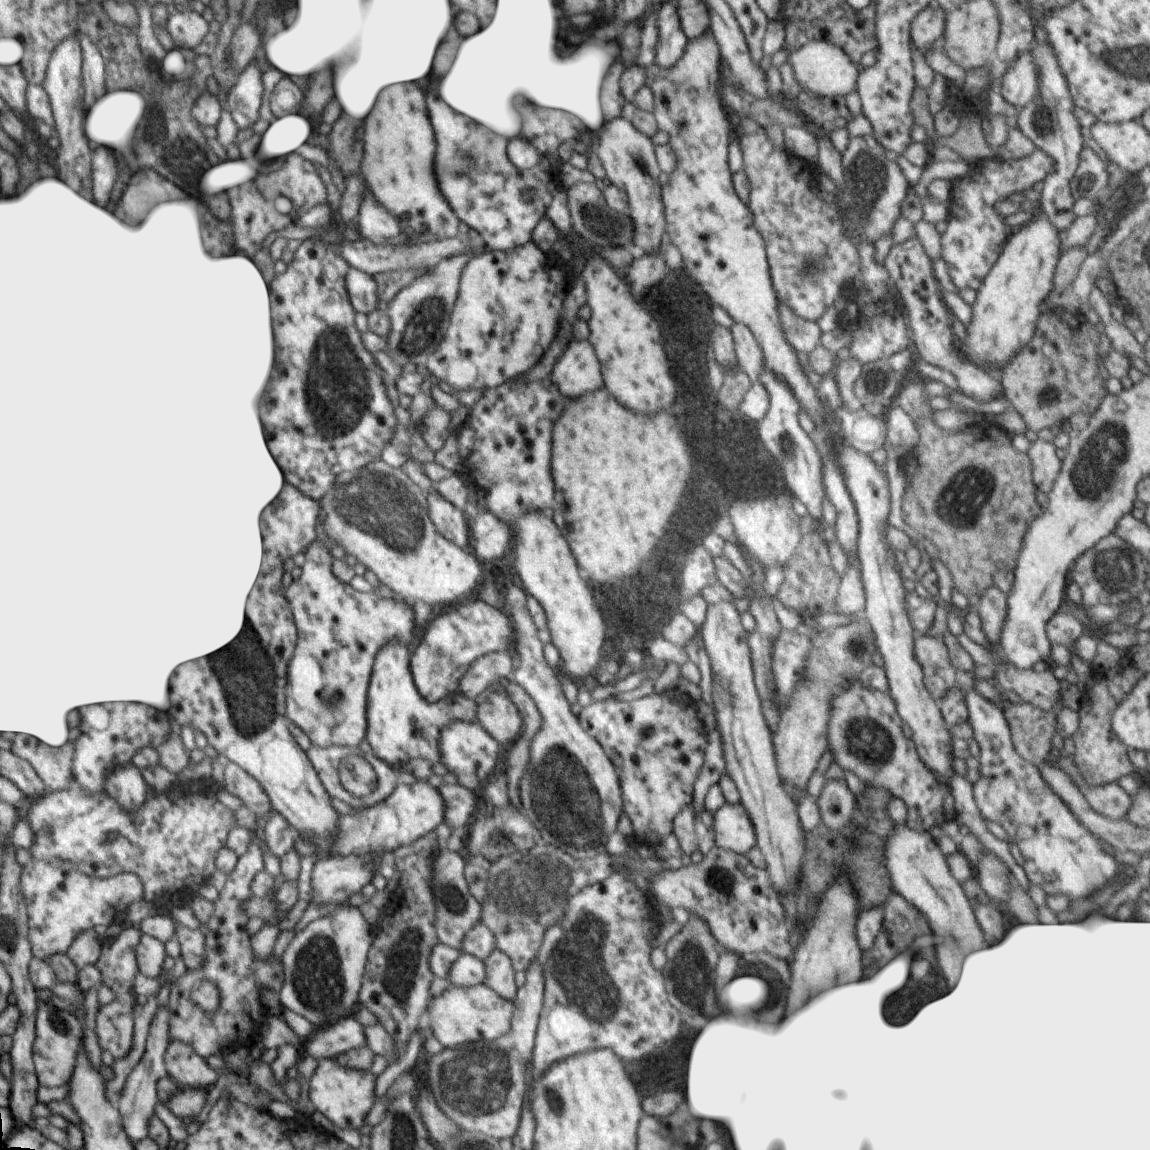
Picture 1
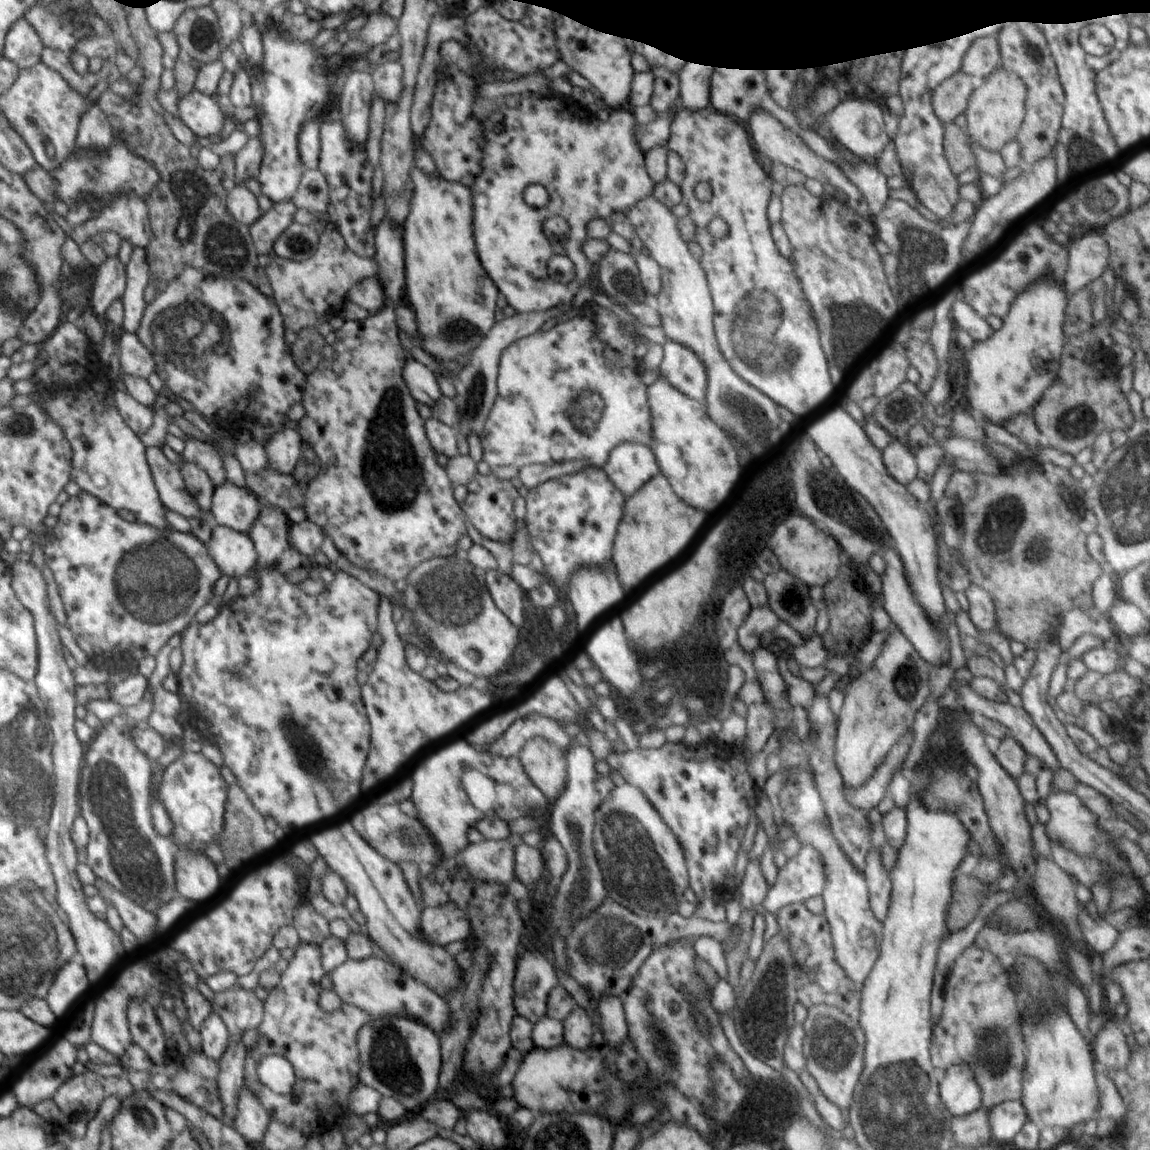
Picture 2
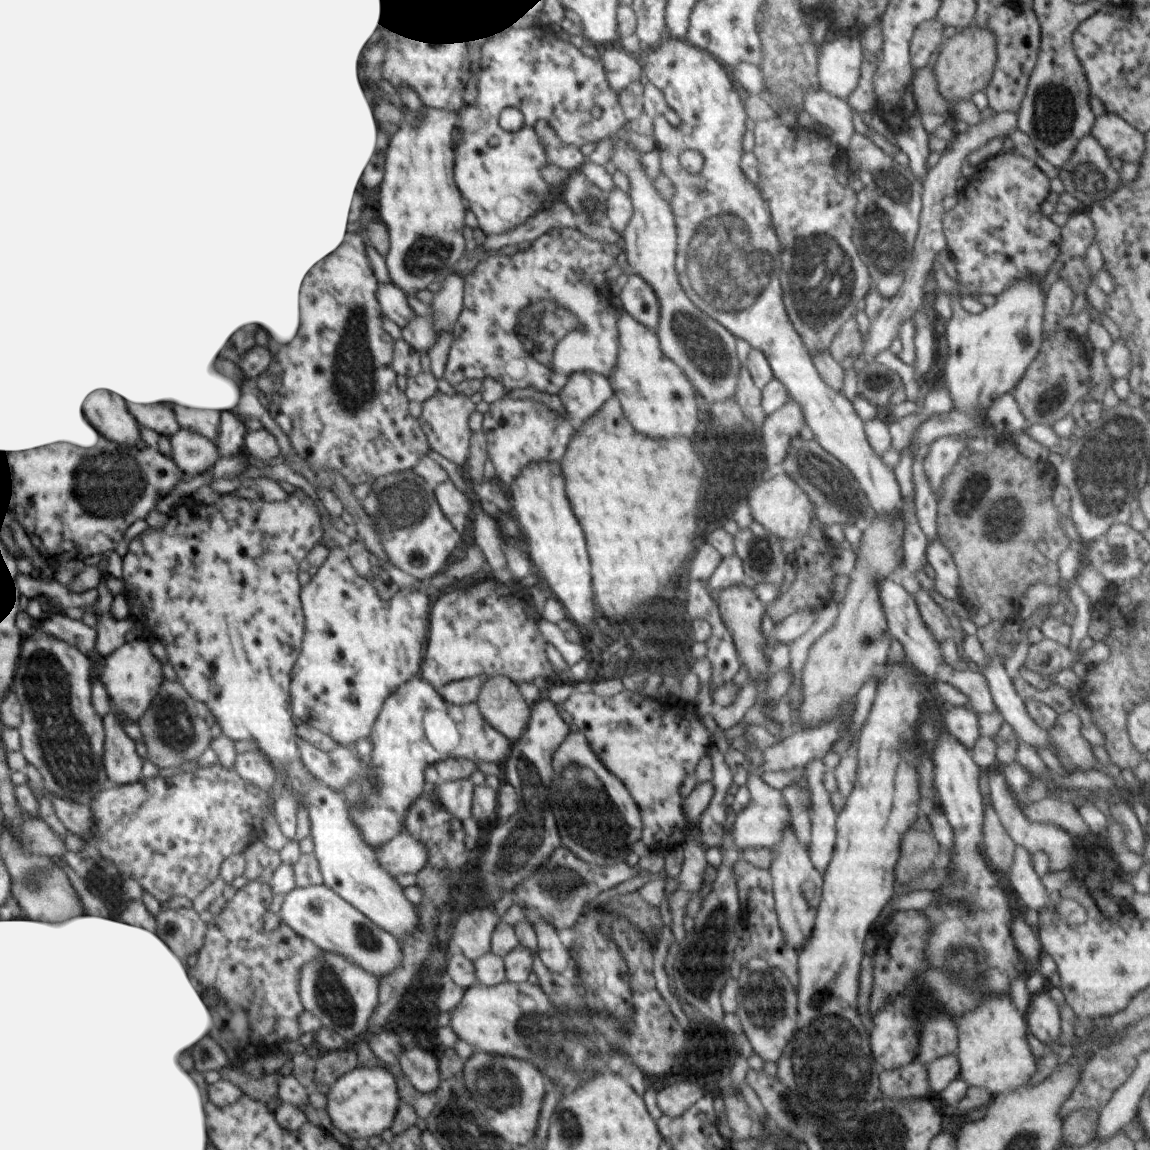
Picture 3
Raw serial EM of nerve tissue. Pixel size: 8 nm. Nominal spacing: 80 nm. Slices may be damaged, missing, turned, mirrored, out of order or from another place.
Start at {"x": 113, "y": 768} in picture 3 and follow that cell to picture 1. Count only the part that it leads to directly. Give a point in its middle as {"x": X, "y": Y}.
{"x": 126, "y": 786}

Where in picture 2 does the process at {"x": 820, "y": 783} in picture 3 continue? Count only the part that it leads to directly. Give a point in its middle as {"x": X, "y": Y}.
{"x": 879, "y": 879}

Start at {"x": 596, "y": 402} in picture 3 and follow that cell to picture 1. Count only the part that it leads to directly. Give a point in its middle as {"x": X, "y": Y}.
{"x": 578, "y": 371}

